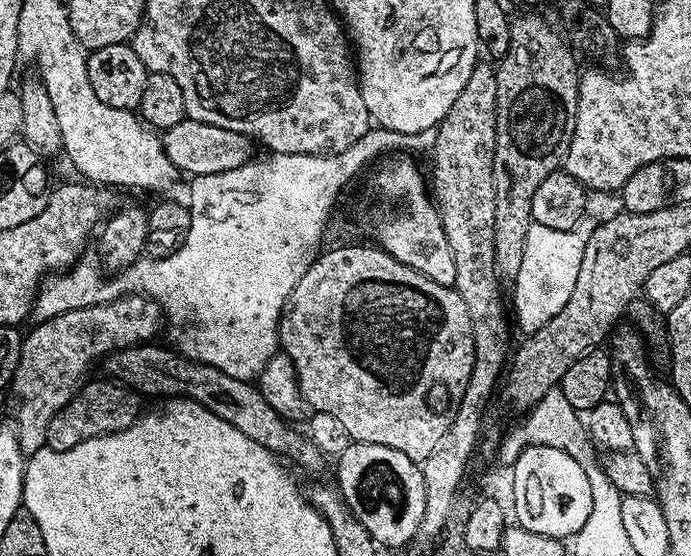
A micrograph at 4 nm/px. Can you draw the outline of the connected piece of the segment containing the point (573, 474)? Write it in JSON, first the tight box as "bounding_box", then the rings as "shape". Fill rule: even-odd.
{"bounding_box":[510,445,592,538],"shape":[[[548,445],[528,446],[522,450],[517,464],[512,468],[510,479],[515,523],[534,534],[572,538],[590,517],[592,498],[586,473],[562,449]]]}

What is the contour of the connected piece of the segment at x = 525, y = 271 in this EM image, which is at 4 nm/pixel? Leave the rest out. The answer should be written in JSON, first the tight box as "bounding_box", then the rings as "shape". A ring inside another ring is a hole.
{"bounding_box":[514,223,591,334],"shape":[[[580,223],[570,231],[553,230],[541,224],[529,224],[523,246],[522,266],[519,267],[514,287],[516,318],[522,332],[531,334],[554,318],[573,293],[591,229]]]}

